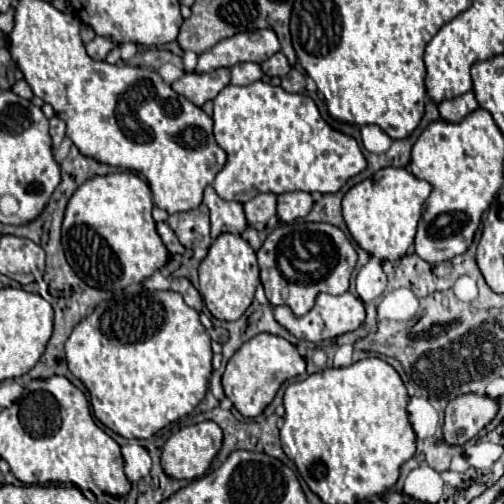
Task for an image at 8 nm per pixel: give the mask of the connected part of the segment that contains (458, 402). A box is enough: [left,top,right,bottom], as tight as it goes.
[444,394,498,444]

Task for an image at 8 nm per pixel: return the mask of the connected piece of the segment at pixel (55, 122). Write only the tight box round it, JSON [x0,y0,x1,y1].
[50,116,66,150]

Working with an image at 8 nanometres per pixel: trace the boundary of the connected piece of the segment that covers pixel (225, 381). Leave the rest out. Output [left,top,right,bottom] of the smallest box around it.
[222,334,306,416]

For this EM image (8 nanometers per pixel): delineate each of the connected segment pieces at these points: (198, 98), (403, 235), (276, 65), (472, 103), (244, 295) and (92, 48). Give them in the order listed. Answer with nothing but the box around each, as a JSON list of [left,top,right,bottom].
[[172,68,230,106],[342,168,432,260],[262,52,290,76],[438,92,478,122],[198,234,260,320],[86,36,114,60]]

